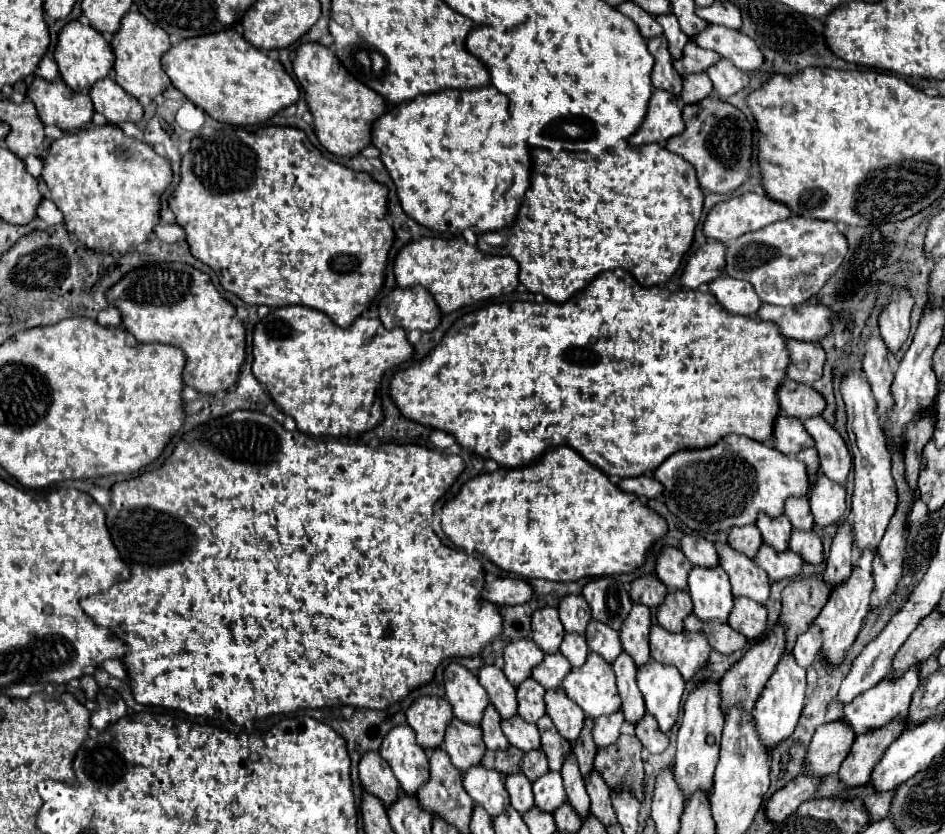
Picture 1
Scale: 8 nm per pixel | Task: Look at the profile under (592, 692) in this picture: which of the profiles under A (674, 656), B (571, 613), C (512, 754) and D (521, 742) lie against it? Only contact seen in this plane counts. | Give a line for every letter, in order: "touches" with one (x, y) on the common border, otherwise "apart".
A: apart
B: apart
C: apart
D: apart

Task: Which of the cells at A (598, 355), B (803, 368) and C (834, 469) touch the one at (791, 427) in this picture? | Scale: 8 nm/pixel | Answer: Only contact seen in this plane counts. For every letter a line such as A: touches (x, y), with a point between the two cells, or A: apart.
A: touches (773, 426)
B: apart
C: touches (808, 432)

